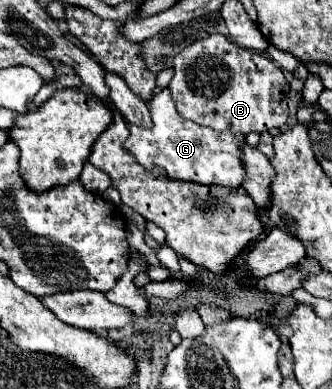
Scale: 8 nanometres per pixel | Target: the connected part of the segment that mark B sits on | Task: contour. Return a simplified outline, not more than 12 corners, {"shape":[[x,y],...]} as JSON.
{"shape":[[223,34],[181,50],[177,112],[217,132],[283,128],[289,84]]}

